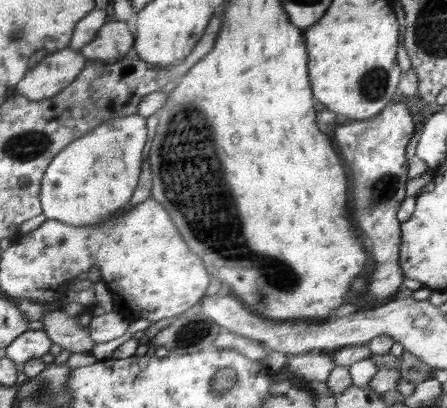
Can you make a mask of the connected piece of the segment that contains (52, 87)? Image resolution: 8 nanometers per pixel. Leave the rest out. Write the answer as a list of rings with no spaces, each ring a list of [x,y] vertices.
[[[72,46],[54,53],[26,75],[16,86],[17,93],[35,101],[56,97],[81,76],[89,61]]]

